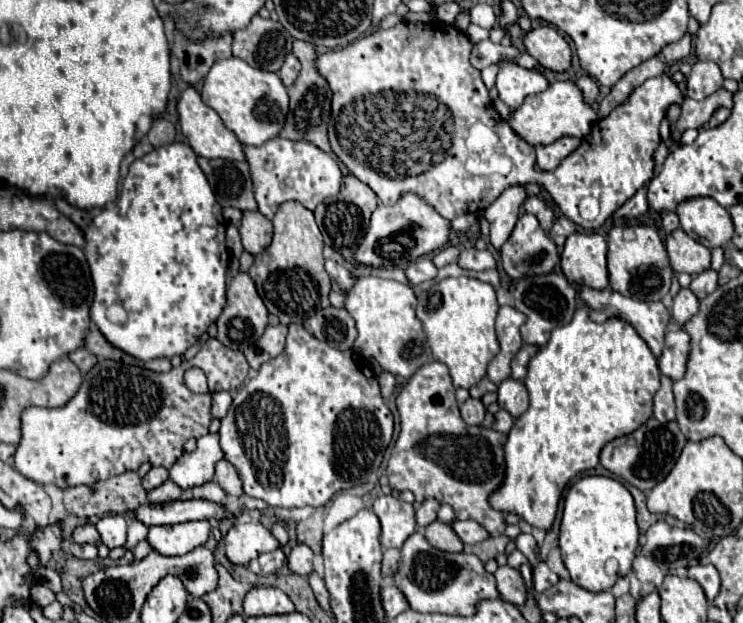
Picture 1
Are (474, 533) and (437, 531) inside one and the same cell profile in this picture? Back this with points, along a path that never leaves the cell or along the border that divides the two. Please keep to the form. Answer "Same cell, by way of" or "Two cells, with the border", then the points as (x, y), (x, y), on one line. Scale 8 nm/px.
Two cells, with the border (449, 523), (456, 536), (465, 545)

